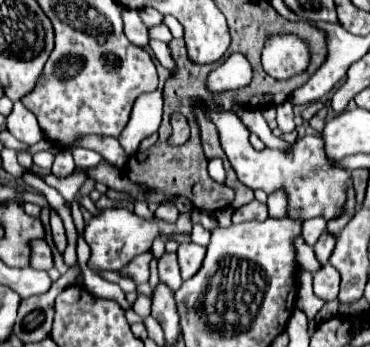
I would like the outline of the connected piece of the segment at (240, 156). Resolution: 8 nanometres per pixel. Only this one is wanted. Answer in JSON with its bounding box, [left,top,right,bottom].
[203,107,351,221]

